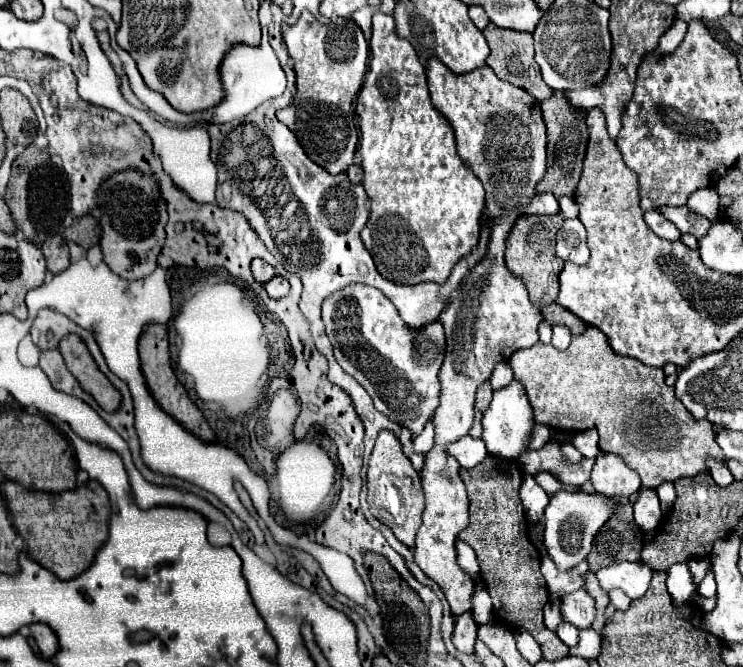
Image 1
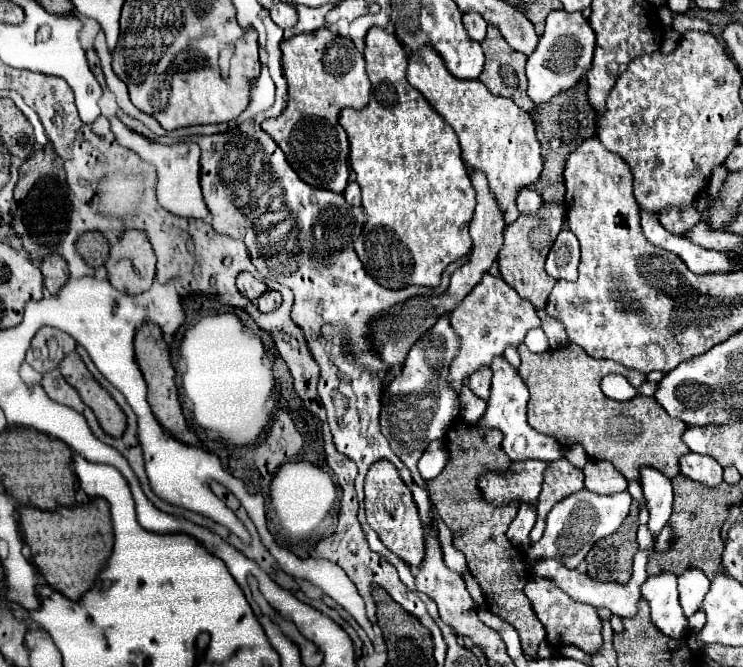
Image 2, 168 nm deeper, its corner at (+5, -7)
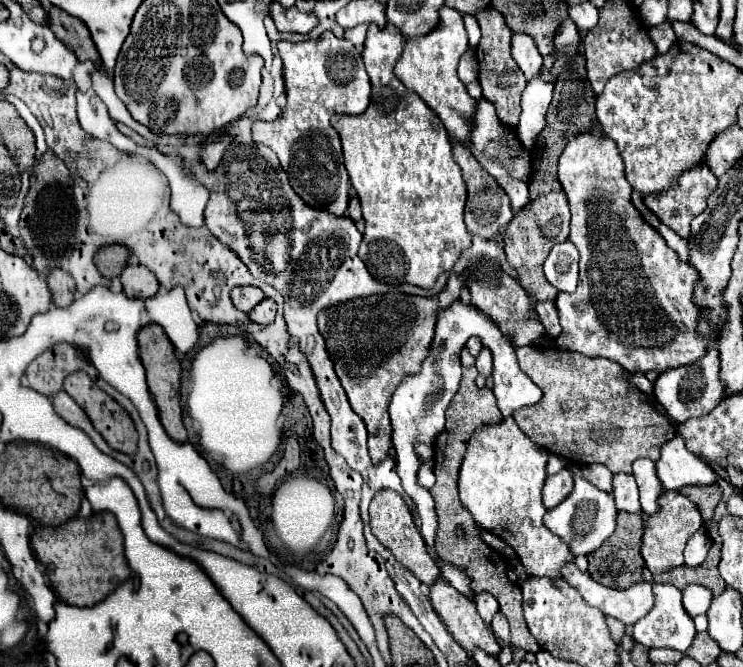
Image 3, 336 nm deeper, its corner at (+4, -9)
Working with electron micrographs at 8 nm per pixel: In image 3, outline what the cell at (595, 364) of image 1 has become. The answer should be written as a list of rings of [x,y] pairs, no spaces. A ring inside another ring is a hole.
[[[537,345],[517,347],[517,359],[523,373],[529,375],[529,379],[543,391],[543,397],[537,405],[519,409],[513,419],[529,439],[545,447],[549,453],[555,453],[579,465],[603,463],[613,473],[631,473],[631,465],[635,459],[647,457],[657,461],[657,457],[661,457],[661,445],[677,435],[675,425],[655,409],[649,395],[639,391],[631,381],[631,373],[619,367],[615,361],[601,357],[593,359],[577,351],[563,351],[559,347]]]

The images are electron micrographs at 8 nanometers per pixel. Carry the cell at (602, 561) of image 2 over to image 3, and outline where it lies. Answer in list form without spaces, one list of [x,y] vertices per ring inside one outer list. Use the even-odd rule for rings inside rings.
[[[619,513],[617,517],[617,529],[615,533],[593,553],[587,555],[589,559],[589,575],[605,585],[605,587],[613,587],[613,589],[627,589],[639,581],[643,581],[641,569],[643,569],[643,557],[641,557],[641,533],[643,533],[643,521],[641,521],[641,513]]]

